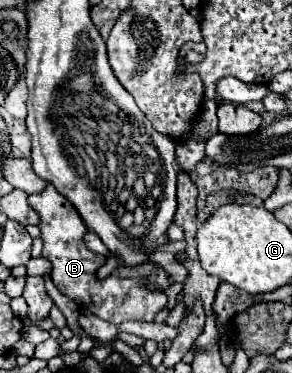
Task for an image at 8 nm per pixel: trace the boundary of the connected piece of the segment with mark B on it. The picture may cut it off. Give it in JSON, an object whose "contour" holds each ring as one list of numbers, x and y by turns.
{"contour":[[52,184,46,186,44,192,32,194,28,198,30,206,40,214,40,230,42,230,42,256,52,264,52,282,54,286,68,298,76,300,80,306,92,308,86,310,106,322,120,324,124,320,140,320,152,322,154,316,168,304,168,296,164,292,150,292,142,288,142,274,136,268,120,266,106,278,98,278,96,270,106,262,102,254,94,254,84,246,86,224,80,220,80,214,72,208,70,200,66,200]]}

